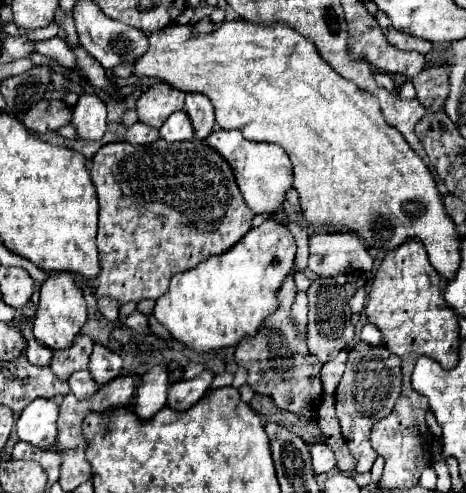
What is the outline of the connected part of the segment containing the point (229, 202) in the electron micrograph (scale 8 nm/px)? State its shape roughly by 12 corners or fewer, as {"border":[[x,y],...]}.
{"border":[[198,140],[106,144],[96,296],[158,300],[254,212]]}

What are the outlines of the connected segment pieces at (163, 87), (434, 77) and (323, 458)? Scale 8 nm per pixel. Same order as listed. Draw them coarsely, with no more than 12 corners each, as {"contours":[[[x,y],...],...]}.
{"contours":[[[164,82],[136,102],[138,120],[160,128],[184,108],[184,92]],[[448,68],[412,76],[418,102],[438,112],[448,98]],[[312,444],[316,474],[336,468],[336,456],[328,444]]]}

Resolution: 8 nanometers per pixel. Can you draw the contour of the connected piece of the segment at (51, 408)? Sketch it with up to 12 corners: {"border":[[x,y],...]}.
{"border":[[34,400],[16,422],[18,438],[54,446],[60,406]]}

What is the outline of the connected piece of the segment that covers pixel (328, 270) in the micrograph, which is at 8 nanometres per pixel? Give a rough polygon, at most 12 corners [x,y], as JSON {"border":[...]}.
{"border":[[314,230],[308,268],[318,276],[372,270],[354,232]]}

